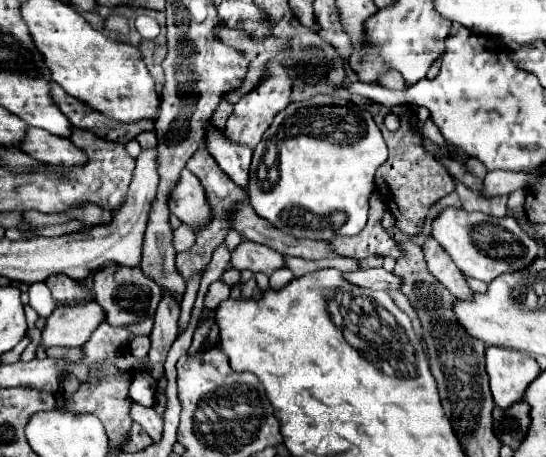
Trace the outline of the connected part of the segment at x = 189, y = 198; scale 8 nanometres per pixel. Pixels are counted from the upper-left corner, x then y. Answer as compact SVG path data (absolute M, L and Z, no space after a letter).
M182 169L180 181L174 185L172 193L168 195L170 211L190 227L204 227L210 223L210 207L204 195L204 189L194 173Z

